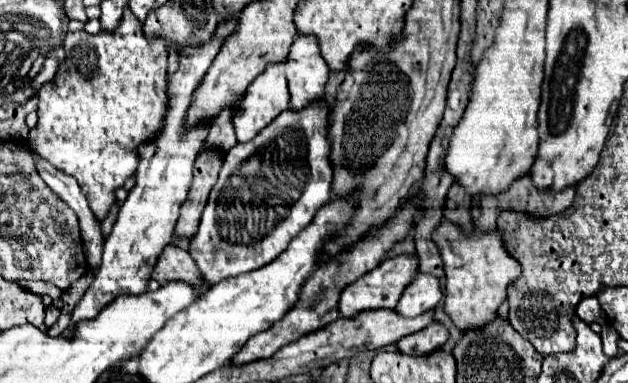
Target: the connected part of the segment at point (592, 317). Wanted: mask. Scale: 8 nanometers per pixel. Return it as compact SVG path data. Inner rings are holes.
M585 296L579 304L577 304L577 316L583 320L583 322L587 322L587 324L591 324L591 322L599 322L599 324L603 324L605 320L605 316L603 316L603 310L601 310L601 306L599 306L599 302L597 302L597 296Z

